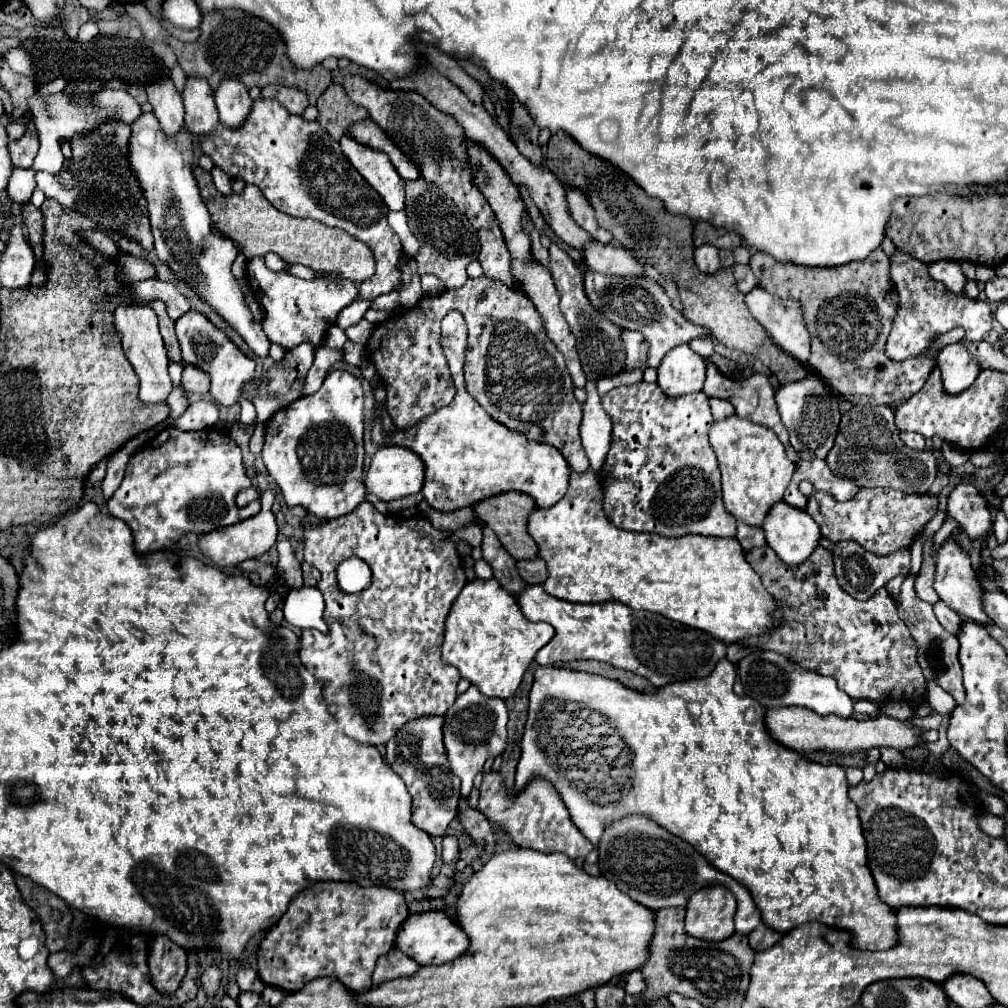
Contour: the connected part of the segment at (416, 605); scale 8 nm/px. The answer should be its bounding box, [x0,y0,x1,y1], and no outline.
[299,501,481,745]

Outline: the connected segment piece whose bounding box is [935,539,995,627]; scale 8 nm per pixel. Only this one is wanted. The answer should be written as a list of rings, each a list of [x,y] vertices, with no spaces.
[[[947,539],[943,543],[943,547],[939,549],[939,561],[937,561],[937,573],[935,573],[935,591],[939,593],[941,601],[945,601],[959,615],[969,617],[973,621],[979,621],[979,623],[983,623],[987,627],[995,625],[985,615],[985,609],[983,609],[983,587],[979,585],[979,579],[977,579],[977,573],[975,573],[971,561],[969,561],[969,555],[959,547],[959,543],[951,543],[951,539]]]

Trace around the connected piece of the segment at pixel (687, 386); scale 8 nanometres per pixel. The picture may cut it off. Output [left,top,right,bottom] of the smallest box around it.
[657,345,705,397]

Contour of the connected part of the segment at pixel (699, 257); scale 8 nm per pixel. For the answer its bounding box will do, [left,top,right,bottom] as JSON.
[695,245,721,275]

